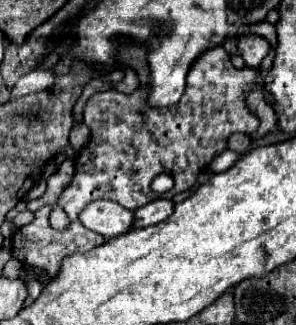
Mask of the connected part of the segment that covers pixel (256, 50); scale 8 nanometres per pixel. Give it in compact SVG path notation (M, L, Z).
M242 35L238 39L238 53L246 61L246 65L252 69L260 65L260 61L268 55L268 51L270 51L270 43L260 35L248 35L248 37Z

